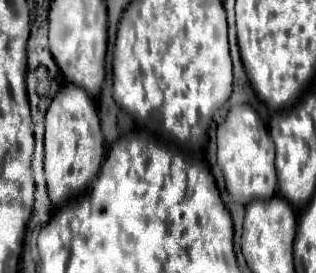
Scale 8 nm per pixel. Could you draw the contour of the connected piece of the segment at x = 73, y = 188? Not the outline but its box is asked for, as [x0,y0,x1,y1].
[45,83,105,205]

